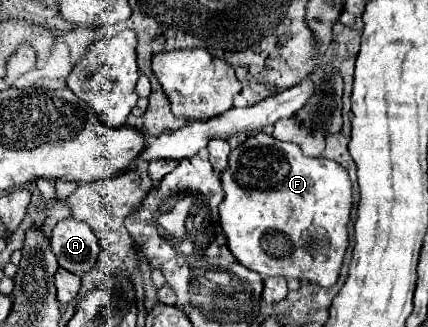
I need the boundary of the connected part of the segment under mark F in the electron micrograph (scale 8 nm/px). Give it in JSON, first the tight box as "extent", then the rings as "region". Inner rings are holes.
{"extent":[219,133,353,287],"region":[[[257,133],[253,137],[249,137],[245,143],[237,145],[231,155],[229,155],[229,167],[227,171],[221,173],[221,185],[223,185],[223,191],[225,191],[225,199],[219,207],[219,213],[221,213],[221,227],[227,235],[227,247],[229,251],[233,253],[233,257],[245,265],[247,269],[251,271],[257,271],[259,275],[281,275],[285,279],[289,277],[295,277],[295,279],[307,279],[311,283],[317,283],[321,287],[331,287],[337,283],[339,279],[339,271],[341,271],[341,265],[343,265],[343,259],[345,259],[345,251],[347,251],[347,245],[349,245],[349,217],[351,217],[351,209],[353,209],[353,189],[351,189],[351,181],[349,181],[349,175],[343,167],[339,167],[339,163],[331,161],[331,159],[325,159],[325,157],[305,157],[301,153],[301,149],[295,145],[295,143],[283,143],[283,141],[277,141],[275,137],[267,135],[267,133]]]}

